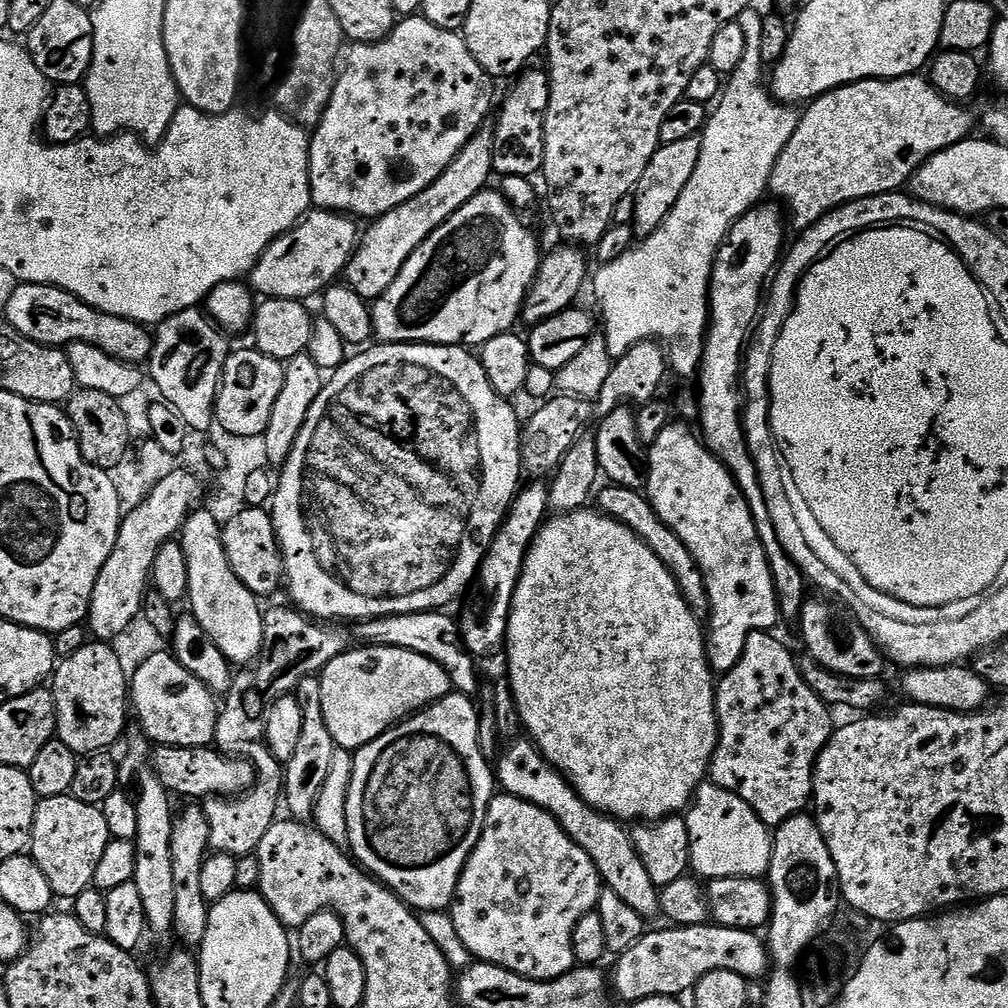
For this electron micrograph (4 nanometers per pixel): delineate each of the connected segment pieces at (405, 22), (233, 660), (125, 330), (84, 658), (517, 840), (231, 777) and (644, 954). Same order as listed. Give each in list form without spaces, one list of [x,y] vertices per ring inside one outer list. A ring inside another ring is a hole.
[[[423,14],[401,19],[392,29],[391,35],[385,40],[379,40],[376,44],[353,43],[347,49],[342,71],[337,75],[336,89],[332,91],[328,109],[310,136],[308,169],[312,175],[313,205],[325,212],[338,212],[353,218],[361,218],[360,216],[379,218],[390,210],[410,202],[418,195],[418,190],[422,190],[422,186],[429,188],[456,161],[456,155],[475,138],[477,132],[485,127],[484,119],[492,112],[492,95],[496,92],[496,88],[492,84],[495,84],[493,77],[489,76],[488,72],[481,66],[478,58],[474,58],[474,54],[470,54],[463,35],[460,32],[442,30],[438,26],[434,26],[434,22],[427,20]]]
[[[210,510],[193,511],[184,527],[180,529],[178,542],[186,554],[186,574],[190,574],[188,583],[187,603],[192,603],[191,615],[195,616],[197,622],[214,638],[214,646],[225,655],[232,666],[248,666],[260,659],[264,646],[264,612],[260,608],[261,601],[240,579],[238,574],[230,566],[230,558],[226,558],[226,546],[224,545],[224,529],[222,524],[216,520]]]
[[[17,283],[10,294],[6,319],[9,324],[36,344],[46,344],[49,348],[64,348],[69,344],[89,344],[106,350],[114,358],[127,364],[144,366],[151,361],[154,336],[145,325],[136,324],[114,314],[106,314],[86,306],[74,294],[49,284]]]
[[[89,642],[74,655],[63,657],[51,677],[50,691],[56,703],[56,736],[78,754],[111,749],[111,744],[123,734],[128,716],[130,720],[130,679],[122,672],[111,643]]]
[[[497,794],[492,797],[492,805],[488,808],[488,817],[484,823],[482,838],[478,842],[478,846],[470,854],[470,858],[464,867],[464,873],[460,876],[460,881],[456,887],[456,898],[452,901],[450,915],[463,949],[472,951],[476,955],[475,959],[477,961],[485,964],[496,964],[500,968],[505,968],[514,974],[525,976],[531,980],[557,980],[577,967],[578,961],[574,946],[575,930],[584,916],[599,905],[601,891],[600,871],[598,871],[590,858],[590,854],[586,854],[586,850],[582,850],[582,846],[578,846],[569,838],[566,830],[549,812],[517,796]]]
[[[212,746],[207,748],[157,747],[154,752],[154,767],[164,787],[177,797],[180,795],[235,798],[251,792],[256,785],[258,775],[256,765],[252,761],[227,755]]]
[[[709,922],[706,924],[689,924],[687,926],[667,926],[661,932],[652,932],[649,931],[639,943],[635,944],[631,950],[626,953],[623,953],[619,957],[620,960],[616,964],[616,988],[614,984],[614,992],[621,996],[624,1000],[629,1000],[629,1002],[635,1002],[637,1000],[644,1000],[647,996],[670,996],[673,998],[683,997],[683,992],[691,993],[695,989],[697,982],[702,979],[706,974],[710,974],[714,970],[730,970],[734,974],[742,974],[743,976],[749,978],[755,978],[755,976],[763,977],[765,973],[769,971],[770,968],[770,949],[763,939],[760,940],[755,931],[745,930],[742,928],[722,928],[719,924],[715,922]]]

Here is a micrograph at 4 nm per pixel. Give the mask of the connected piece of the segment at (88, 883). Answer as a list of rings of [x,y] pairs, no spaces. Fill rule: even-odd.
[[[70,794],[46,798],[37,803],[30,855],[42,874],[46,874],[53,897],[75,898],[82,894],[82,890],[92,887],[94,870],[98,870],[98,862],[102,854],[106,854],[109,839],[106,818],[97,805],[82,802]]]

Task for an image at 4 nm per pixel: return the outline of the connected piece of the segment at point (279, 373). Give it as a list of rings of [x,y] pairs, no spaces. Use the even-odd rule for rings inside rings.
[[[255,347],[240,348],[229,351],[228,361],[224,367],[224,377],[220,380],[220,393],[216,396],[215,423],[223,431],[234,435],[263,436],[266,426],[270,426],[270,414],[274,414],[274,404],[282,394],[284,386],[284,364],[279,360],[262,354]]]

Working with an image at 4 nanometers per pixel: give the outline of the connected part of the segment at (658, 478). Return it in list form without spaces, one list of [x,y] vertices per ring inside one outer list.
[[[669,422],[662,430],[662,434],[648,448],[648,486],[646,495],[651,500],[660,521],[685,543],[686,549],[693,555],[697,566],[701,568],[704,574],[704,579],[707,581],[708,598],[711,603],[710,619],[712,618],[712,628],[710,624],[710,635],[707,637],[708,661],[712,664],[713,673],[723,674],[729,672],[739,662],[744,653],[746,642],[753,634],[775,629],[776,620],[781,619],[780,604],[776,600],[776,577],[772,575],[772,568],[768,564],[768,555],[764,553],[762,542],[758,538],[758,530],[754,526],[754,518],[750,514],[750,506],[743,494],[740,493],[740,487],[737,486],[736,479],[730,475],[727,466],[705,448],[703,439],[697,433],[695,436],[686,425],[676,423]]]

